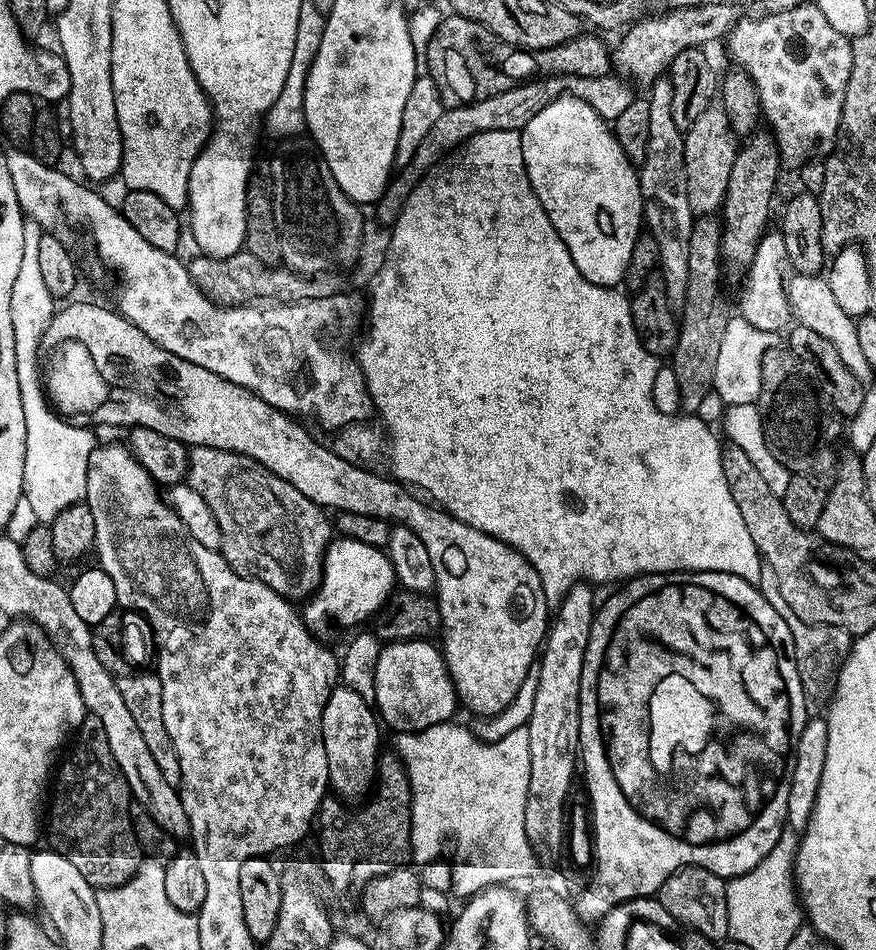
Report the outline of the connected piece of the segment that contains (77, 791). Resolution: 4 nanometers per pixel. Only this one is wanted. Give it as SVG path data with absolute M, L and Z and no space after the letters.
M85 715L71 748L72 753L58 768L60 781L52 796L52 813L46 816L46 836L48 832L51 851L68 859L92 888L117 888L138 870L142 859L142 847L128 813L132 792L118 762L114 762L102 718Z

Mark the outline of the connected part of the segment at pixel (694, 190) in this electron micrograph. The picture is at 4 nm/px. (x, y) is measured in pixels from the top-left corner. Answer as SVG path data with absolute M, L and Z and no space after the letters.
M720 106L707 108L698 114L694 126L684 132L686 186L690 194L690 210L697 217L715 213L723 205L726 186L730 182L730 166L734 166L737 147L737 133L732 131L728 115Z

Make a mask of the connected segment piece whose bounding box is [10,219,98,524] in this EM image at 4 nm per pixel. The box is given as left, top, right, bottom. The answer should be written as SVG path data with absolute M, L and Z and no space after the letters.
M25 219L22 266L18 266L18 278L14 278L14 290L10 294L10 326L14 326L14 366L18 370L18 382L26 386L22 391L22 414L26 414L23 496L33 507L37 521L50 524L66 507L84 499L90 454L97 448L98 440L92 437L91 427L81 426L55 411L46 395L45 385L36 381L42 376L42 345L54 315L52 295L46 290L42 273L38 271L41 231L40 225Z

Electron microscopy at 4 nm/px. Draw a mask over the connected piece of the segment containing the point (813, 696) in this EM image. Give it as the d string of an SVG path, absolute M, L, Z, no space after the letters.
M767 562L760 565L758 587L760 593L766 598L766 602L770 602L770 606L774 606L774 610L778 610L778 614L782 614L786 626L790 626L790 634L794 638L794 646L796 647L798 678L802 678L805 697L812 702L815 702L815 700L821 700L821 702L831 700L832 695L836 693L838 674L852 649L854 639L852 633L842 630L842 626L802 622L802 618L798 618L798 614L794 614L794 610L790 610L790 602L786 602L786 598L782 594L782 586L778 586L778 577L774 575L774 570L770 570Z

